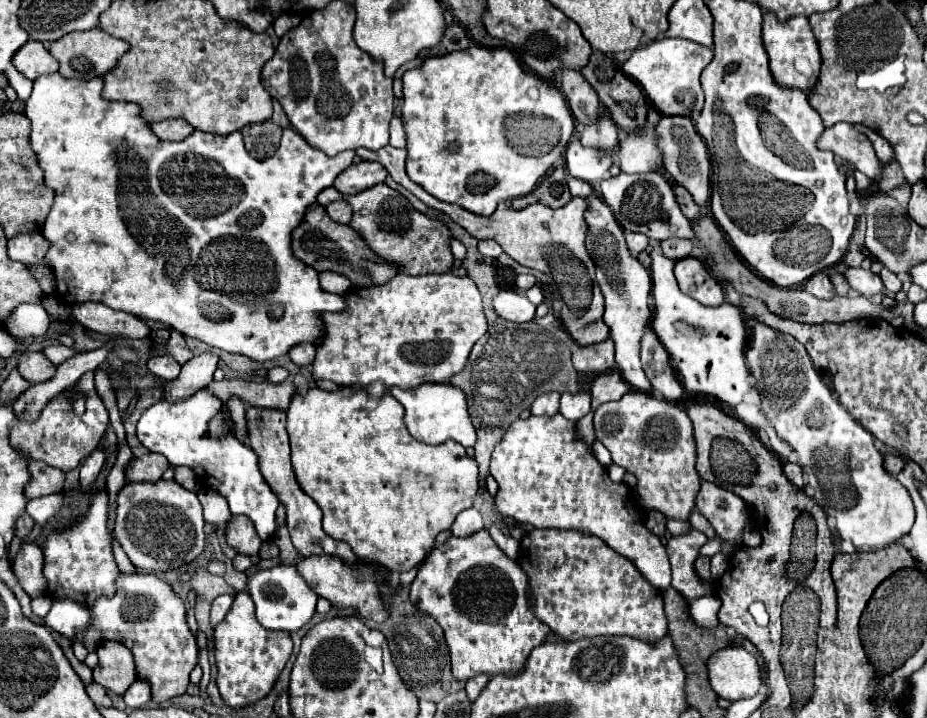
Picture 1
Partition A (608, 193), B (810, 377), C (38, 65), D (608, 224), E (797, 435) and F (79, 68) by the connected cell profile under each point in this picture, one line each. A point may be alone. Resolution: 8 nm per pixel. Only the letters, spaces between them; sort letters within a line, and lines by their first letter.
A
B E
C
D
F

